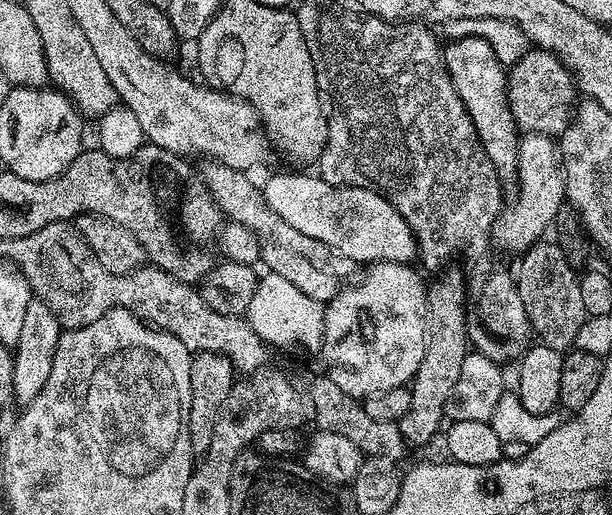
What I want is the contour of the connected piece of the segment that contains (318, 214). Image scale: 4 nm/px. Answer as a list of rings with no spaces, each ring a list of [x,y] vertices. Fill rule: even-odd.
[[[275,174],[267,183],[262,183],[261,193],[265,204],[269,204],[285,224],[297,228],[297,232],[305,232],[305,236],[313,236],[313,240],[321,240],[321,244],[346,258],[348,263],[408,261],[407,248],[413,243],[410,226],[391,204],[372,208],[368,200],[370,191],[363,187],[334,186],[324,178],[310,178],[307,174]]]

